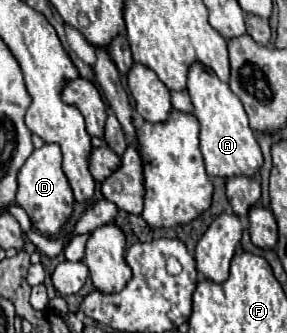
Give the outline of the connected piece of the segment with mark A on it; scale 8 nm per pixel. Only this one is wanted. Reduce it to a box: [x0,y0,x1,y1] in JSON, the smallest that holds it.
[187,64,263,178]

